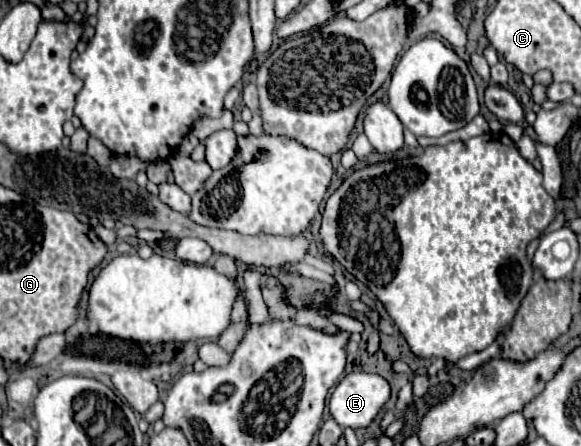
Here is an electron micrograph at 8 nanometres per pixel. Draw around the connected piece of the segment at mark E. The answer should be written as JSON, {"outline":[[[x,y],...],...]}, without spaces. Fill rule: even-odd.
{"outline":[[[348,373],[330,397],[330,415],[346,429],[368,427],[390,397],[390,385],[380,375]]]}

